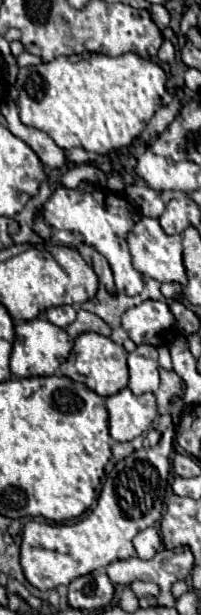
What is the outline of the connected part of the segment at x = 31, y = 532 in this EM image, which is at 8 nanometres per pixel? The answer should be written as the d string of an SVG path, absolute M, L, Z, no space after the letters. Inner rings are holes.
M174 427L162 433L162 439L156 447L142 447L124 461L116 463L102 487L98 505L88 513L88 517L68 525L28 521L22 529L20 545L20 563L28 583L40 591L48 591L56 589L58 585L68 585L86 573L102 571L112 561L134 557L136 549L132 539L136 533L154 525L162 517L170 473L168 457L172 451Z

